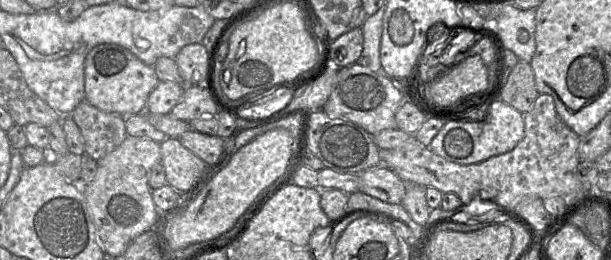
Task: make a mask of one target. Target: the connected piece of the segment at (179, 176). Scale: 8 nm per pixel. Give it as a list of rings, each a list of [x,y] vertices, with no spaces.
[[[167,137],[160,143],[160,153],[166,180],[171,187],[180,193],[187,193],[198,185],[207,164],[186,149],[178,138]]]

